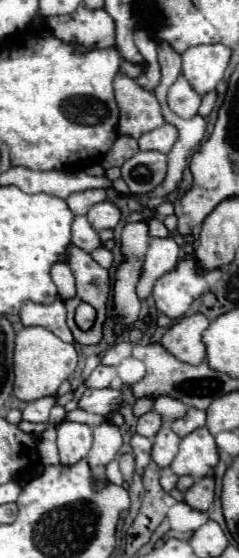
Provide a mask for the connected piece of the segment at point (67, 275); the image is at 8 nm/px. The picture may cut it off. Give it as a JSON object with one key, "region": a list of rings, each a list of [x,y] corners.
{"region":[[[57,261],[57,265],[53,265],[51,277],[59,289],[61,299],[71,299],[75,295],[75,279],[73,279],[73,273],[65,261]]]}

